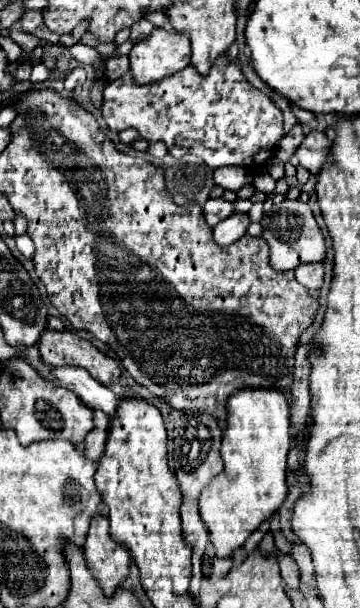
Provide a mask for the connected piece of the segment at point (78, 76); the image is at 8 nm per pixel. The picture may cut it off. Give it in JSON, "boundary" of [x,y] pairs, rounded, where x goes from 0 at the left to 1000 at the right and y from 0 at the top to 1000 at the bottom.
{"boundary":[[[208,110],[208,113],[197,117],[197,123],[186,127],[186,133],[181,133],[181,146],[186,146],[186,150],[203,150],[214,140],[231,140],[236,130],[242,130],[236,113],[231,113],[231,110]]]}

